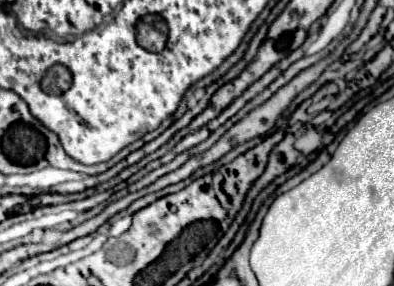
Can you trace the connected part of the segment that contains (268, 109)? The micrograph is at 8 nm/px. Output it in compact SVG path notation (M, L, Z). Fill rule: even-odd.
M303 71L295 75L287 85L283 85L271 99L267 99L263 105L255 107L247 113L241 121L237 121L213 147L207 155L199 155L199 169L207 163L217 161L227 151L231 151L235 145L245 143L249 139L255 139L257 135L265 135L273 129L277 117L289 107L289 103L295 99L297 93L301 93L305 87L309 87L317 77L303 77ZM211 155L211 159L209 159Z

